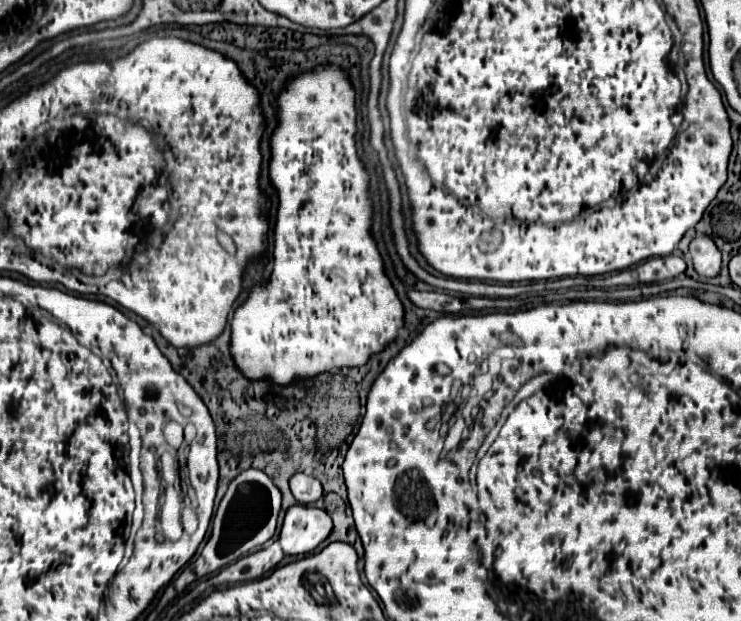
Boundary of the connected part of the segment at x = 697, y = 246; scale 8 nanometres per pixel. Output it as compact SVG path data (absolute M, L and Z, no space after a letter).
M696 234L696 238L690 242L690 256L700 276L714 278L720 274L722 254L708 234Z

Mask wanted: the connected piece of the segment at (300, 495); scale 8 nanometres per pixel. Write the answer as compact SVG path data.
M296 472L290 478L290 490L294 498L302 504L314 504L318 498L322 498L322 486L314 476Z

